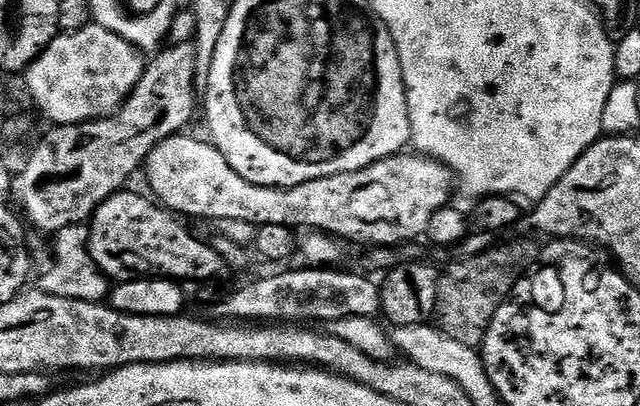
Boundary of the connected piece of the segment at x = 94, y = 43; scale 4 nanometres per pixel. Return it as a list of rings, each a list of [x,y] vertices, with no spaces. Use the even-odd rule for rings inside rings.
[[[90,23],[74,33],[62,32],[53,40],[39,56],[34,59],[28,69],[24,70],[25,85],[33,96],[41,113],[54,126],[82,125],[84,121],[98,121],[101,117],[110,117],[118,112],[121,104],[131,95],[131,91],[139,83],[145,73],[147,64],[142,50],[136,49],[119,35],[107,31],[102,25]]]

